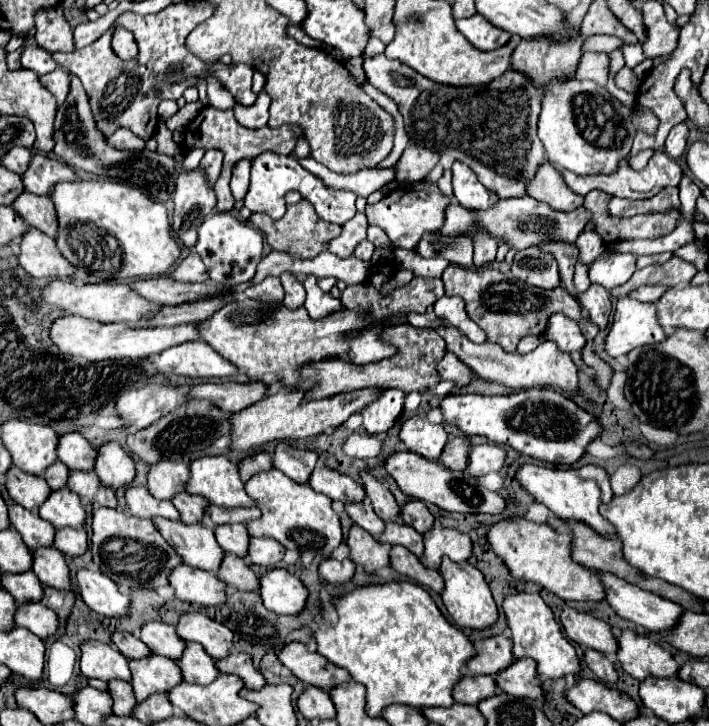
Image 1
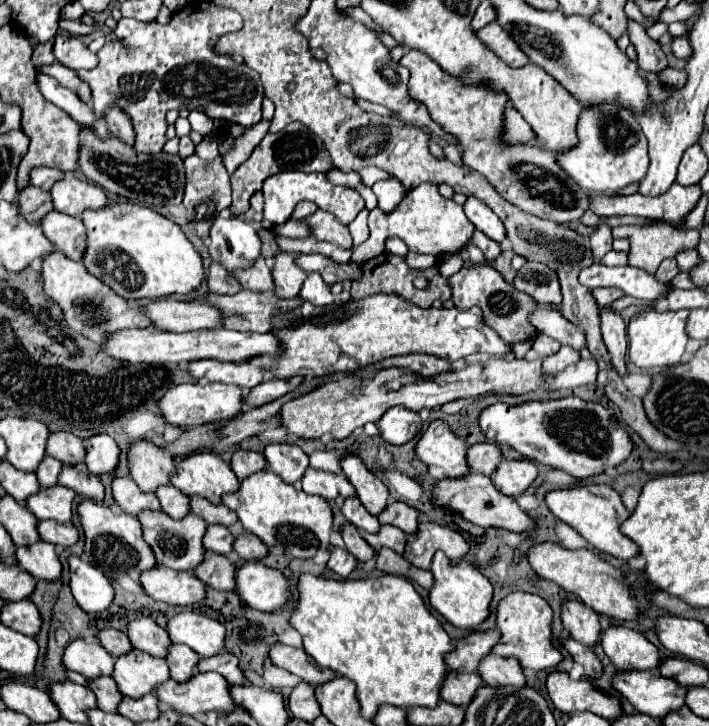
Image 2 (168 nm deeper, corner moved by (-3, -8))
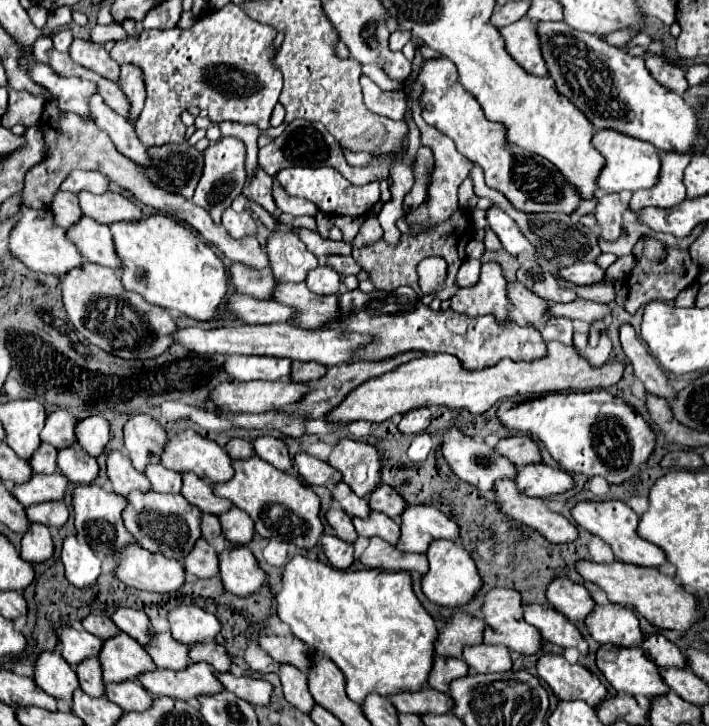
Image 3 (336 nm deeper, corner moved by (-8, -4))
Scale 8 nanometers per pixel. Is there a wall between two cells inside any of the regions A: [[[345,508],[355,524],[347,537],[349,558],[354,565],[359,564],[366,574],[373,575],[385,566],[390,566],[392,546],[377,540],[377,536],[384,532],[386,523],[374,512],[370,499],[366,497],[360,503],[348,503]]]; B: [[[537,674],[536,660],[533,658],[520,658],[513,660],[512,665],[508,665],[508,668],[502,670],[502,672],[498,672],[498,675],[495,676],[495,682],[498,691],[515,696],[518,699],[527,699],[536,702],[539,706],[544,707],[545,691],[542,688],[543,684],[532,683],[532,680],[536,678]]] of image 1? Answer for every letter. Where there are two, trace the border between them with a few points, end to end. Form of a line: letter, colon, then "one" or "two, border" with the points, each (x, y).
A: two, border (355, 525), (363, 527), (376, 538)
B: one

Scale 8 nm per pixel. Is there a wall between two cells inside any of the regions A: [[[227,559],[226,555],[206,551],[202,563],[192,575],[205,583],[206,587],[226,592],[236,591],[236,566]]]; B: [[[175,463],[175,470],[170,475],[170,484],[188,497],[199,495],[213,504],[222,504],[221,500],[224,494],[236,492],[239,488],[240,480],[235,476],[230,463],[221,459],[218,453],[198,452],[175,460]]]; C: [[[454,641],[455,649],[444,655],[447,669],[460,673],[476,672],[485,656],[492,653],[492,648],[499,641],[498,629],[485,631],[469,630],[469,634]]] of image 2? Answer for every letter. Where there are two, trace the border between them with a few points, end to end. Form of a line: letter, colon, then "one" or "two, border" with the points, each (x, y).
A: one
B: one
C: one

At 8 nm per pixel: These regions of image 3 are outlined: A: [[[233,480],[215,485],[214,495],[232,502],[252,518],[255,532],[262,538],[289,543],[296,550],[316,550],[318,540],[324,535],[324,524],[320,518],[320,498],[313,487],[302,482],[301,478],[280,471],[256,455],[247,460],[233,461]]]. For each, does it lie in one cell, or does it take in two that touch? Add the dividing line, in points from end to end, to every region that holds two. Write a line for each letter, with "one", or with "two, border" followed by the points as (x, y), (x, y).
A: one

